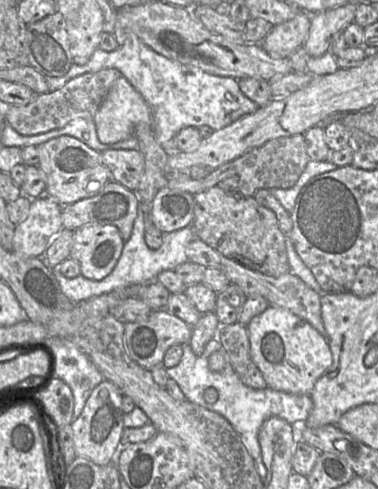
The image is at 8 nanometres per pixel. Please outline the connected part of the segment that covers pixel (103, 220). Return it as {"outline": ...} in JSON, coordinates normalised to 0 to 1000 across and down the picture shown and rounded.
{"outline":[[[291,368],[251,401],[164,421],[164,462],[169,468],[198,472],[233,458],[302,460],[312,466],[325,493],[333,495],[347,483],[368,423],[370,411],[357,393],[339,389],[302,368]]]}

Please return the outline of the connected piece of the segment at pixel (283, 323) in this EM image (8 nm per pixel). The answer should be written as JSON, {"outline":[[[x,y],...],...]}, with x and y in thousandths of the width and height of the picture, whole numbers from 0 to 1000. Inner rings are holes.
{"outline":[[[714,624],[696,640],[653,663],[661,699],[661,730],[693,761],[706,789],[722,798],[817,808],[839,777],[860,765],[881,740],[868,693],[854,689],[823,663],[778,640],[738,626]]]}

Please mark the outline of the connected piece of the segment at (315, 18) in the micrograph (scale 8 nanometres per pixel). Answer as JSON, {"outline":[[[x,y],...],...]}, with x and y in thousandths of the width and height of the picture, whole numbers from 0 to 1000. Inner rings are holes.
{"outline":[[[918,6],[862,22],[820,29],[823,51],[802,98],[820,117],[870,104],[878,76],[937,45],[947,6]]]}

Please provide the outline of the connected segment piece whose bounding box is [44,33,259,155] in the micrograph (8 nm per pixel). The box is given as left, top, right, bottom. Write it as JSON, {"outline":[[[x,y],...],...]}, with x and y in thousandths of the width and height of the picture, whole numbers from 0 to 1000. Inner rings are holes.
{"outline":[[[341,67],[328,90],[307,102],[283,106],[259,96],[228,131],[193,129],[167,155],[116,160],[127,188],[135,188],[204,155],[288,139],[310,141],[397,217],[410,284],[444,317],[474,311],[463,278],[481,262],[545,256],[566,268],[579,266],[685,219],[643,192],[627,162],[563,153],[529,139],[444,121],[389,94],[354,67]]]}

